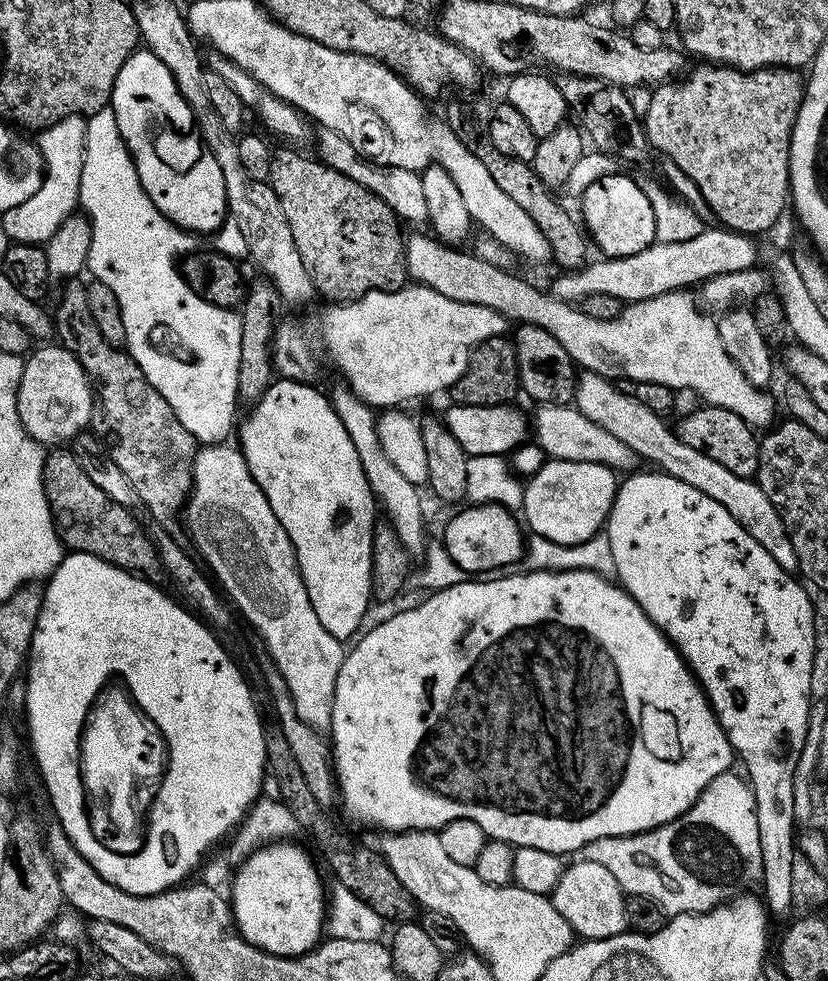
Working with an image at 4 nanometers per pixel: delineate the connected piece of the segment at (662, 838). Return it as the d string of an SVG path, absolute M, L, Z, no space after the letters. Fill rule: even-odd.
M735 771L722 772L694 802L689 812L648 832L633 836L611 836L591 840L582 849L583 859L598 862L614 874L618 886L628 896L645 896L655 900L665 913L709 912L743 893L752 883L764 875L762 866L762 846L760 845L760 826L756 806L758 798L743 775L735 776Z

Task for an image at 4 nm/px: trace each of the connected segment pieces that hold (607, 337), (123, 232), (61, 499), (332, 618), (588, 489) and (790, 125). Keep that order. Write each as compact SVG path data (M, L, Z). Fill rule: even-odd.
M416 232L404 241L408 274L415 283L425 284L458 302L490 306L490 310L498 310L509 321L550 330L581 369L609 378L624 376L625 381L658 382L673 390L689 388L704 399L701 401L705 405L734 410L738 418L756 430L767 429L777 419L778 404L772 401L771 391L756 388L746 374L738 370L734 358L730 358L726 346L722 346L722 338L718 338L716 320L703 316L708 314L702 311L691 291L634 300L621 307L618 318L599 320L590 318L590 314L569 301L558 300L547 291L539 292L522 277L515 276L515 271L494 266L471 251L459 252L459 247L442 244L435 235L427 235Z
M112 107L98 110L93 116L87 117L86 123L88 129L78 204L92 225L87 271L93 272L91 275L95 279L114 290L114 298L118 298L118 306L122 310L122 323L126 325L126 351L134 358L150 386L154 386L154 390L158 390L158 394L170 402L170 410L174 410L178 422L182 422L182 426L186 426L186 430L190 430L190 434L201 445L227 441L231 432L233 435L234 421L237 419L238 366L242 354L240 317L232 308L221 308L218 304L206 302L192 291L191 284L184 279L178 261L197 251L197 237L167 220L158 206L150 202L138 178L136 163L124 145L118 130L118 118L114 118ZM155 328L165 328L169 338L188 356L163 356L155 352L148 345L148 335Z
M60 450L49 451L44 461L44 493L48 496L48 505L54 510L54 523L65 549L94 554L106 562L115 564L117 568L144 570L140 568L146 567L148 559L153 559L154 556L149 533L140 529L139 524L132 517L135 515L129 509L106 498L106 494L102 494L102 490L98 490L98 486L94 486L94 482L86 478L77 453L56 451Z
M283 378L269 384L259 400L251 405L252 413L244 421L239 421L238 449L254 482L258 482L262 494L266 494L270 510L274 510L278 522L282 522L282 530L286 530L294 546L296 565L304 579L310 606L314 606L314 614L318 614L318 622L326 626L335 640L348 642L361 631L360 623L368 612L368 599L371 601L374 596L372 533L378 524L378 501L372 495L372 487L358 462L354 442L350 442L346 426L342 426L338 414L332 409L331 399L310 385Z
M547 459L524 487L523 519L533 535L563 545L577 545L599 535L607 523L618 487L613 469L600 463Z
M711 62L697 63L697 68L692 73L687 73L688 80L681 79L679 82L665 82L655 89L652 101L648 109L642 112L644 132L648 136L649 145L656 148L664 156L669 156L690 179L696 183L700 196L716 211L716 216L721 225L732 229L733 232L745 234L757 234L756 232L768 232L780 220L780 215L790 204L790 189L788 187L788 163L790 162L790 138L794 130L796 115L800 109L800 103L804 97L806 80L795 68L756 68L752 72L745 72L743 68L730 68L723 64Z

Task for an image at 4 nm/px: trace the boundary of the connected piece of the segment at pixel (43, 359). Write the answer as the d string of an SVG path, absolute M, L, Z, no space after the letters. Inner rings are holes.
M61 344L50 345L41 345L27 355L16 393L16 410L33 440L45 446L56 446L62 440L72 439L87 426L91 416L93 419L96 403L91 380L76 356Z

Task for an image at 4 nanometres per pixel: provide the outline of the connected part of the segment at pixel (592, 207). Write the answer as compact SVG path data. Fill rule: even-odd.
M622 172L608 173L588 186L580 197L580 203L587 233L609 259L638 254L639 250L657 241L652 204L636 178L634 180Z

